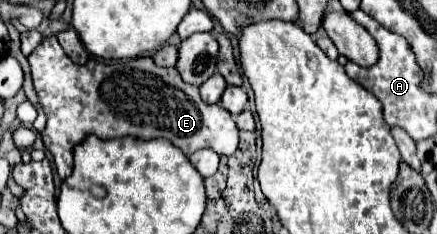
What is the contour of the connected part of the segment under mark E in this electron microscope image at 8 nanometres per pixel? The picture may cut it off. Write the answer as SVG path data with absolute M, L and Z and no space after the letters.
M51 36L51 38L43 38L43 42L41 42L41 44L29 54L27 60L29 60L29 64L31 64L33 86L35 86L35 92L37 92L39 104L41 104L45 116L47 116L47 126L45 126L45 130L41 132L41 136L43 136L45 148L47 148L47 150L53 154L53 158L55 158L57 174L59 174L61 178L67 178L67 176L73 172L73 148L75 148L77 144L81 144L89 134L95 134L95 136L99 136L99 138L103 138L103 140L105 140L105 138L121 138L121 136L135 136L135 138L143 138L143 140L165 138L165 140L169 140L171 144L175 144L177 148L181 148L183 154L187 154L187 156L191 156L191 154L197 152L199 148L211 148L211 150L215 150L217 154L233 154L233 152L237 150L237 144L239 144L239 130L237 130L237 124L235 124L233 116L231 116L221 104L219 104L219 106L217 106L217 104L215 104L215 106L205 104L205 102L201 100L201 96L199 96L199 88L197 88L197 86L189 86L187 82L181 80L181 76L177 74L175 68L161 68L161 66L157 66L149 56L143 56L143 58L131 58L131 60L121 60L121 62L117 62L117 64L103 64L103 60L91 58L85 66L77 66L77 64L73 64L73 62L69 60L69 56L63 52L63 48L59 46L57 38Z

